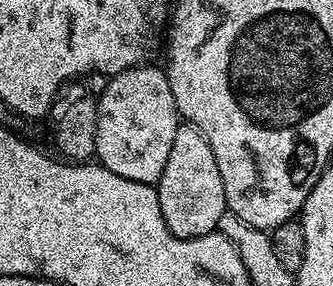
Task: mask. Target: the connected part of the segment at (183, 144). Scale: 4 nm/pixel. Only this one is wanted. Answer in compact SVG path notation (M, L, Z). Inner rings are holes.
M182 124L178 132L174 132L174 144L170 144L170 160L166 160L166 168L156 191L166 228L170 228L174 236L197 238L211 234L219 227L226 212L222 176L218 173L218 160L214 160L214 152L210 152L210 144L198 127Z

